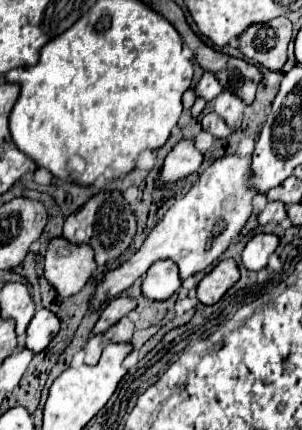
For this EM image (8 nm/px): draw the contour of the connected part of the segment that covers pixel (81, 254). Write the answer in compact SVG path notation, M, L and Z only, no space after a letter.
M64 237L52 239L44 257L44 277L60 297L78 293L96 269L90 245L74 245Z

